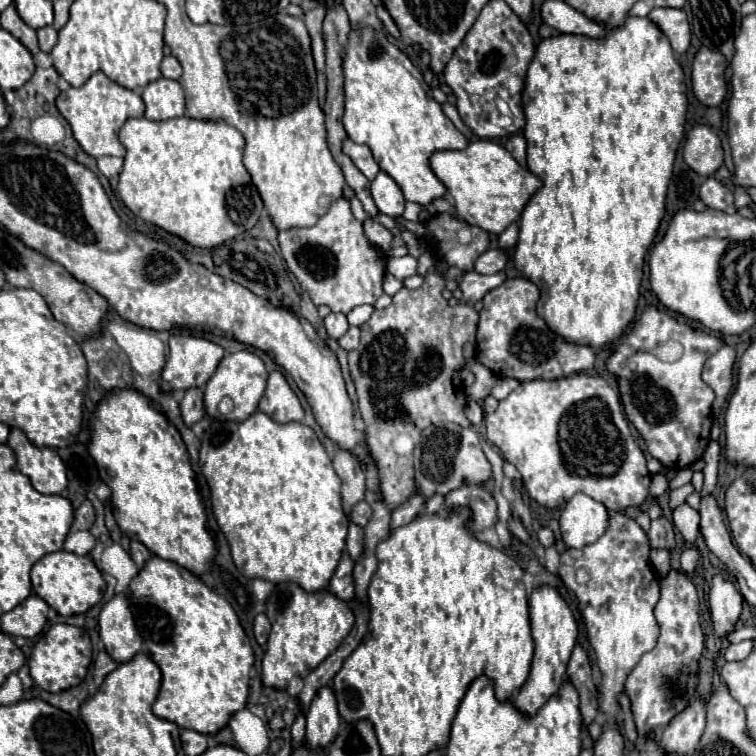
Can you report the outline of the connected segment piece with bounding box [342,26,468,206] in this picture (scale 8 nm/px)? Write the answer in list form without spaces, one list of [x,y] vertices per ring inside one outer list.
[[[370,26],[350,30],[346,52],[342,58],[342,72],[344,72],[344,118],[342,120],[348,132],[348,138],[352,138],[358,144],[370,146],[380,170],[394,178],[394,182],[404,192],[406,200],[426,206],[434,198],[444,196],[446,188],[430,170],[428,156],[436,150],[462,150],[466,148],[468,140],[454,128],[450,118],[444,116],[442,106],[434,100],[432,90],[424,82],[422,72],[392,42],[392,38],[386,32],[374,30]]]

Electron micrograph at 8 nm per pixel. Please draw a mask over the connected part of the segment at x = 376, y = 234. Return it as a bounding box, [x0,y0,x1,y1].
[364,218,394,252]

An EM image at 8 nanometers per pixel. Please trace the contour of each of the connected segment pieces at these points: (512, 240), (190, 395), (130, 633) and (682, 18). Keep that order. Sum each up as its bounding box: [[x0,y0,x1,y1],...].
[[498,222,518,250],[180,388,204,426],[100,592,142,662],[648,8,690,54]]

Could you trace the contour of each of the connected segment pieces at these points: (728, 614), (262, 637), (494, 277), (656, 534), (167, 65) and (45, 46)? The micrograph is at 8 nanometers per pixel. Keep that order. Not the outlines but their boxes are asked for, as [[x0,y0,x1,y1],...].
[[708,576,744,636],[254,614,270,646],[460,272,506,306],[648,516,674,548],[160,56,182,80],[38,26,58,52]]

